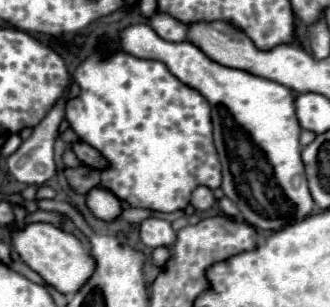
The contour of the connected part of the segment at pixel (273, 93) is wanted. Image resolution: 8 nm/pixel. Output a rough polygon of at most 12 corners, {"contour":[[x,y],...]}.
{"contour":[[148,24],[118,38],[212,106],[222,190],[248,224],[312,214],[292,92]]}

